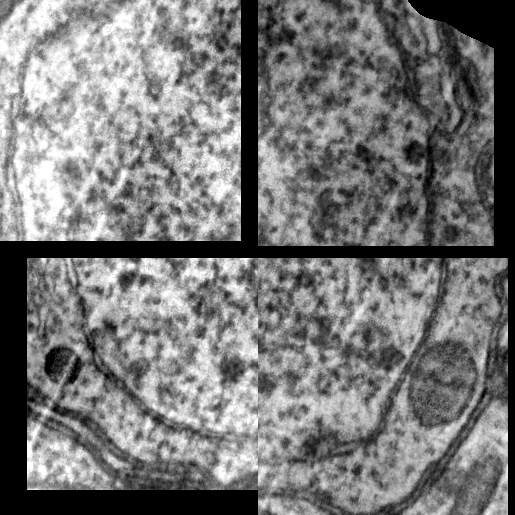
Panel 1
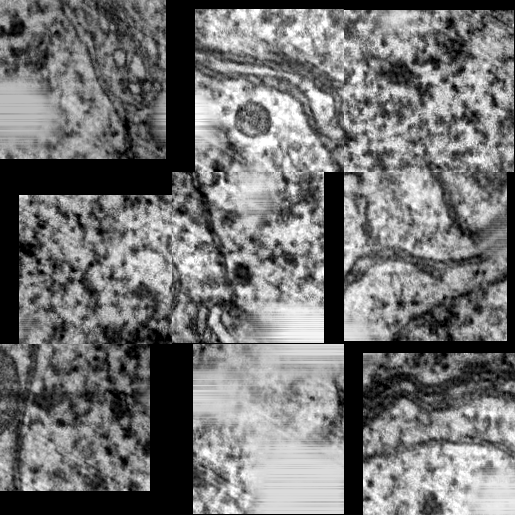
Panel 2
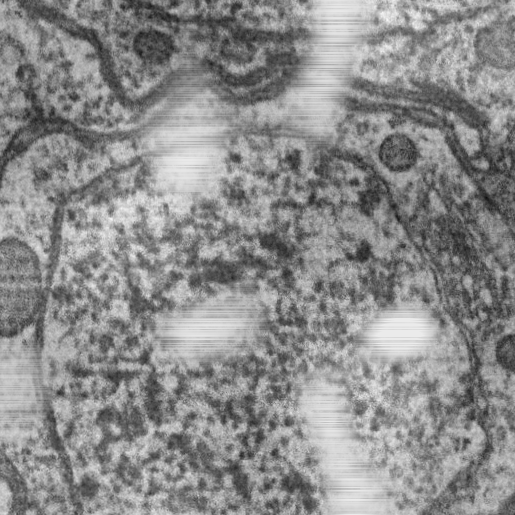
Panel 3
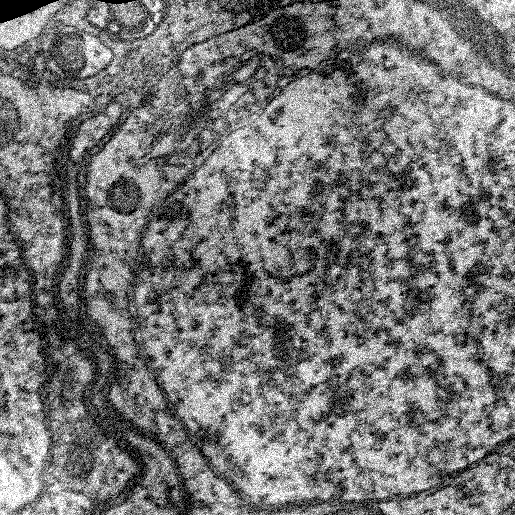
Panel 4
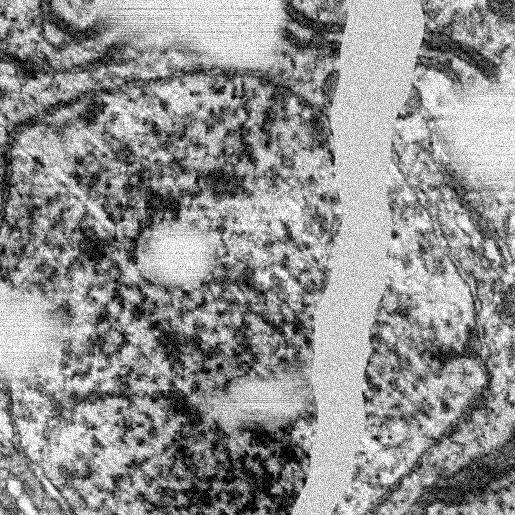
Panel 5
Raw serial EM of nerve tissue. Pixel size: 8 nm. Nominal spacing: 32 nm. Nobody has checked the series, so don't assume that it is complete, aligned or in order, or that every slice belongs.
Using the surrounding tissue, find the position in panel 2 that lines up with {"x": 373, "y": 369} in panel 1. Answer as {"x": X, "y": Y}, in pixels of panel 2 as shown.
{"x": 58, "y": 383}

